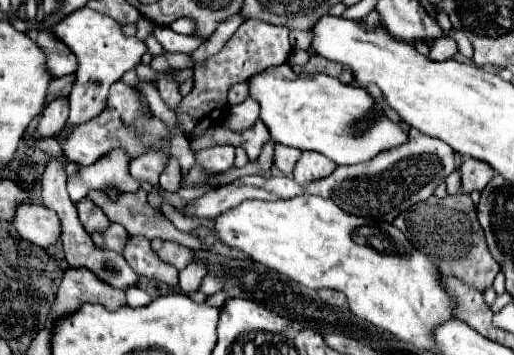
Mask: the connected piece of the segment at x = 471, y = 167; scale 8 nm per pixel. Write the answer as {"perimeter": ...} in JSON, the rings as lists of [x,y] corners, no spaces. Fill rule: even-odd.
{"perimeter":[[[465,158],[465,162],[459,166],[459,172],[461,172],[461,188],[465,194],[471,194],[473,190],[483,190],[485,184],[495,174],[491,166],[475,158]]]}

